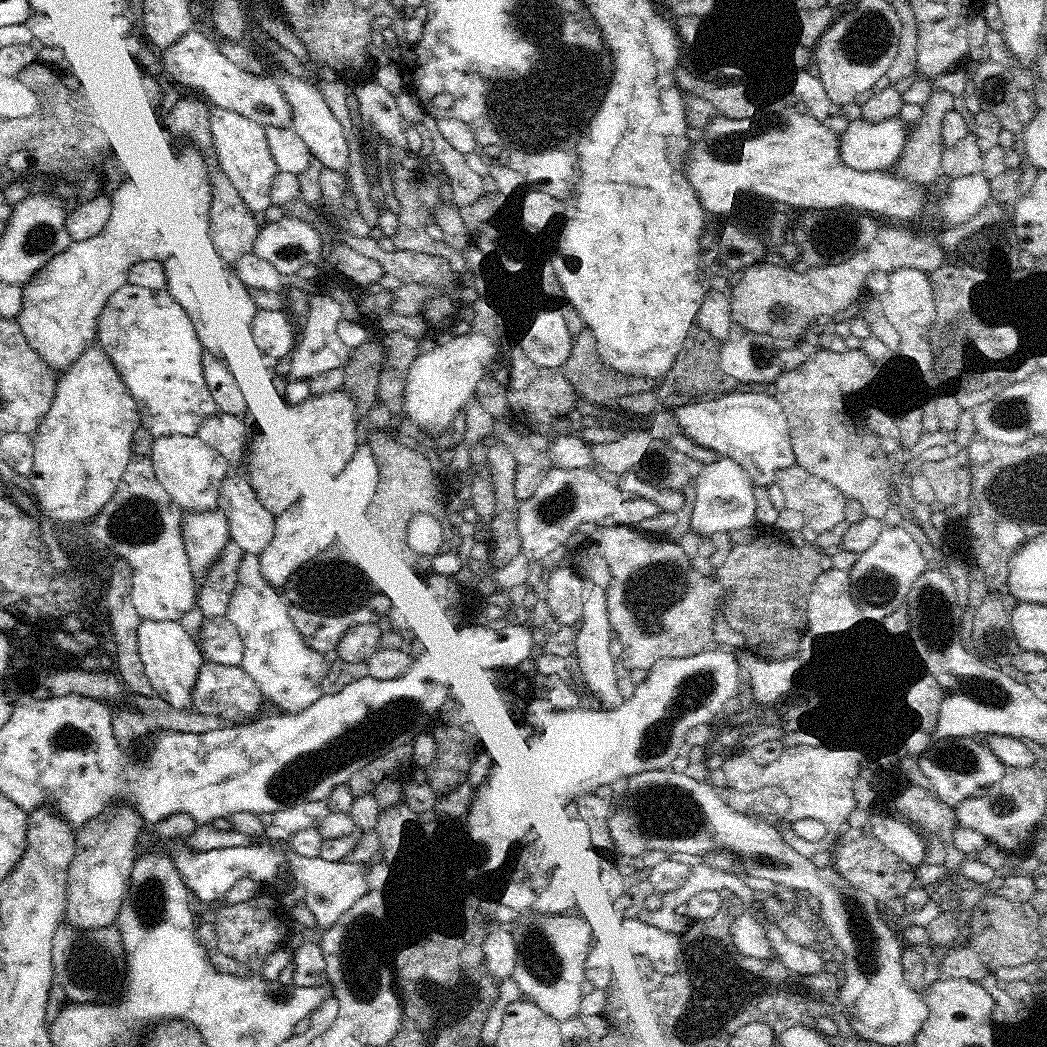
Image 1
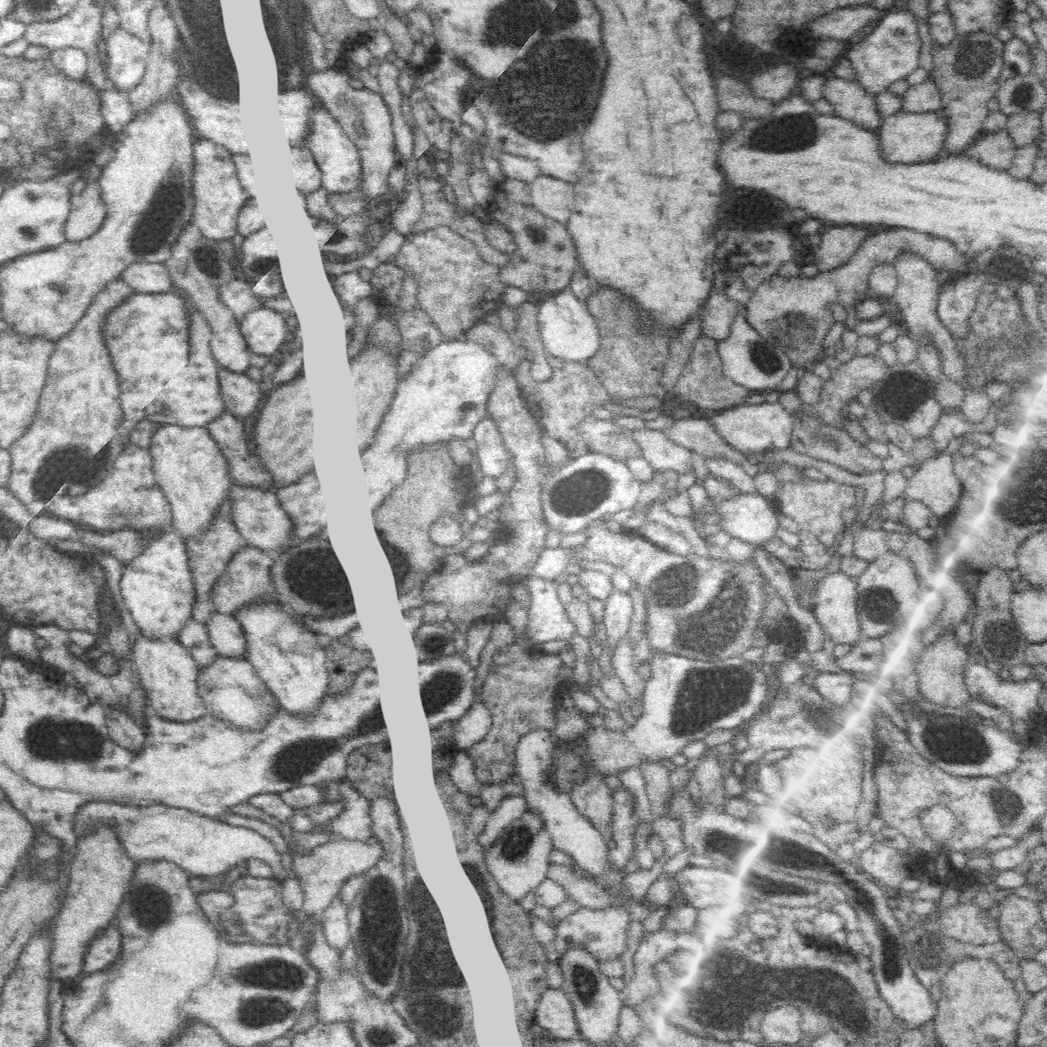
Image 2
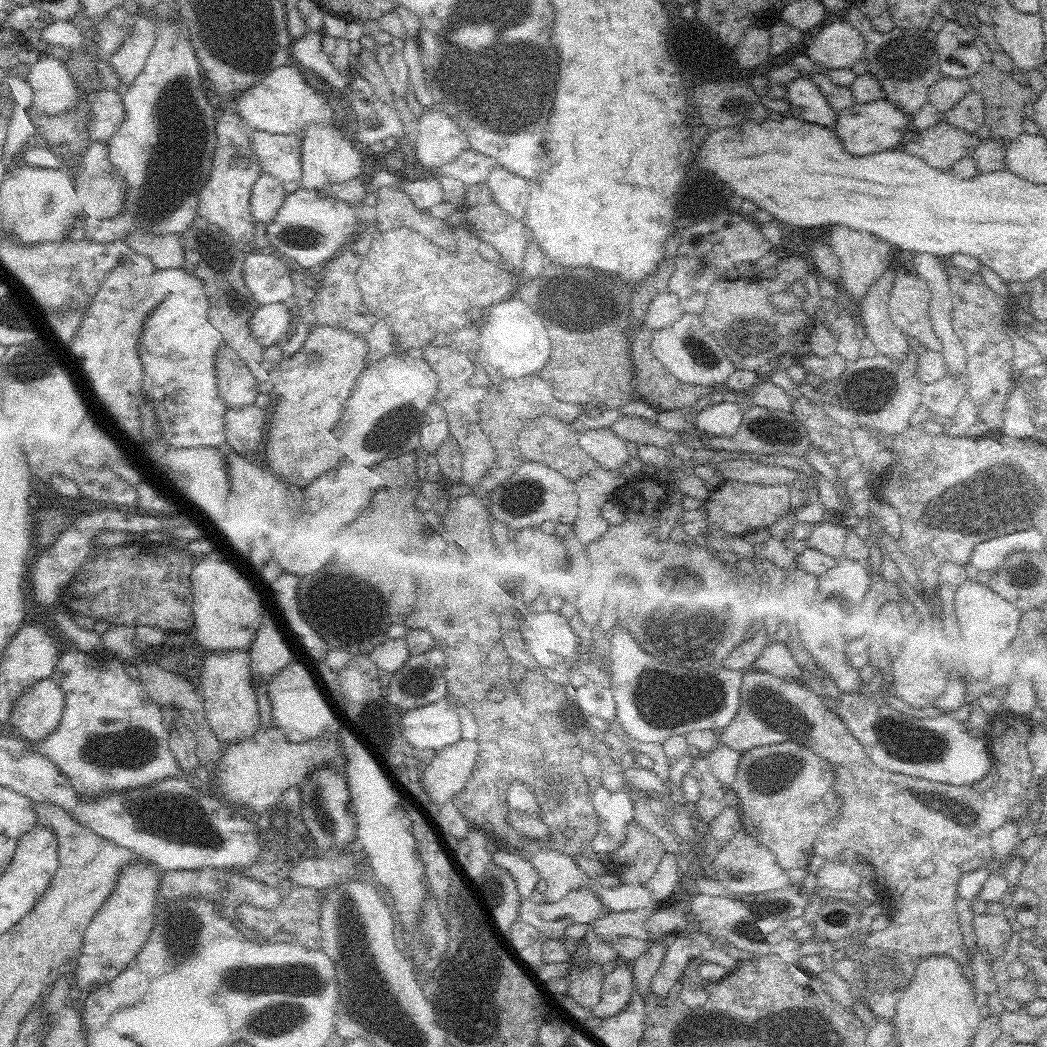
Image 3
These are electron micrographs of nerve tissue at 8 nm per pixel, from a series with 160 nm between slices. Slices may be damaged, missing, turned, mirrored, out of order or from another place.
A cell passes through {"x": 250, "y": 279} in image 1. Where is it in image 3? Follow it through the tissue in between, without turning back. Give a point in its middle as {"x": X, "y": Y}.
{"x": 268, "y": 278}

